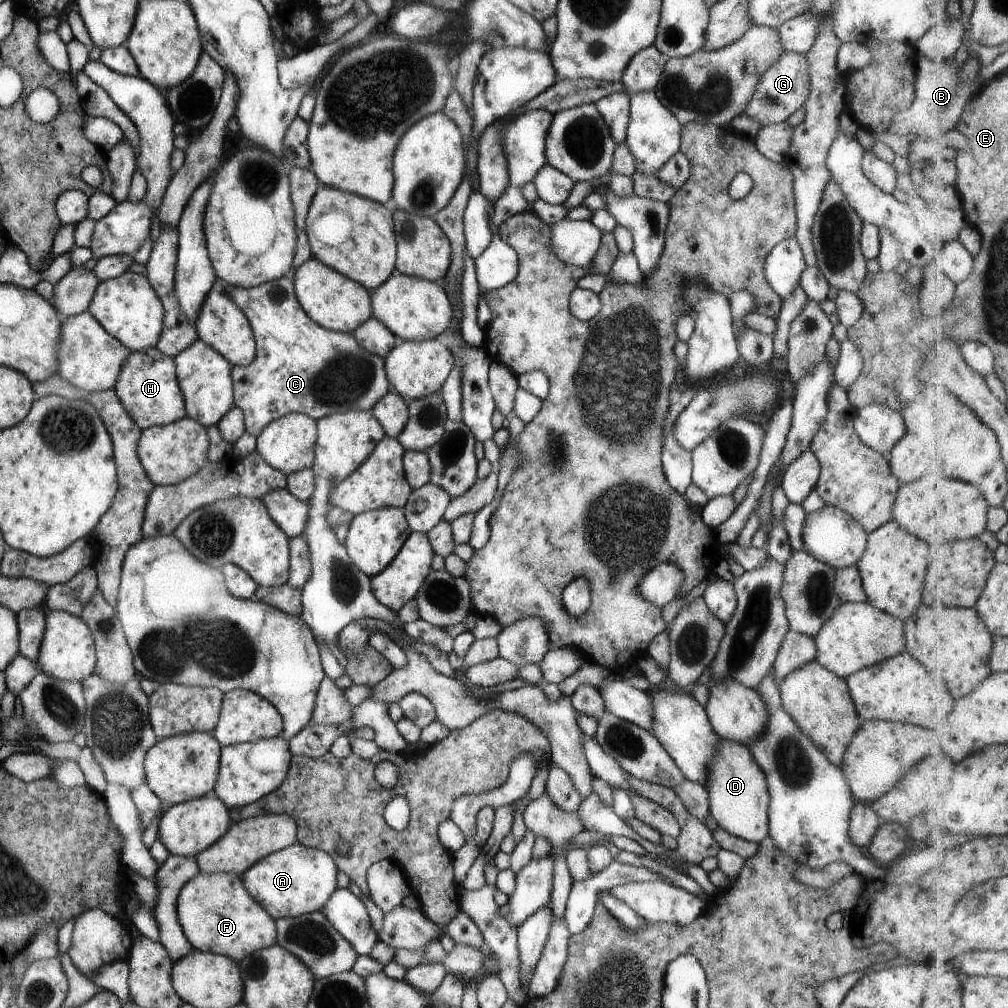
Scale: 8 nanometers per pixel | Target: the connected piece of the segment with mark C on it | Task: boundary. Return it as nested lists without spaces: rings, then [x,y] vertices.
[[[290,274],[254,288],[227,285],[226,293],[240,306],[252,327],[256,341],[255,359],[244,367],[232,368],[234,405],[242,410],[246,433],[256,438],[272,420],[291,412],[307,414],[318,420],[326,415],[349,410],[371,410],[391,389],[384,360],[364,350],[353,334],[329,331],[317,325],[297,302],[294,280]]]

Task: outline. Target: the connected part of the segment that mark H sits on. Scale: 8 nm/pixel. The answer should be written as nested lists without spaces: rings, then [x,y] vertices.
[[[154,347],[131,351],[120,366],[120,374],[113,386],[114,392],[124,405],[124,410],[142,429],[151,426],[164,426],[186,417],[184,395],[176,378],[176,365],[173,358],[162,354]]]

